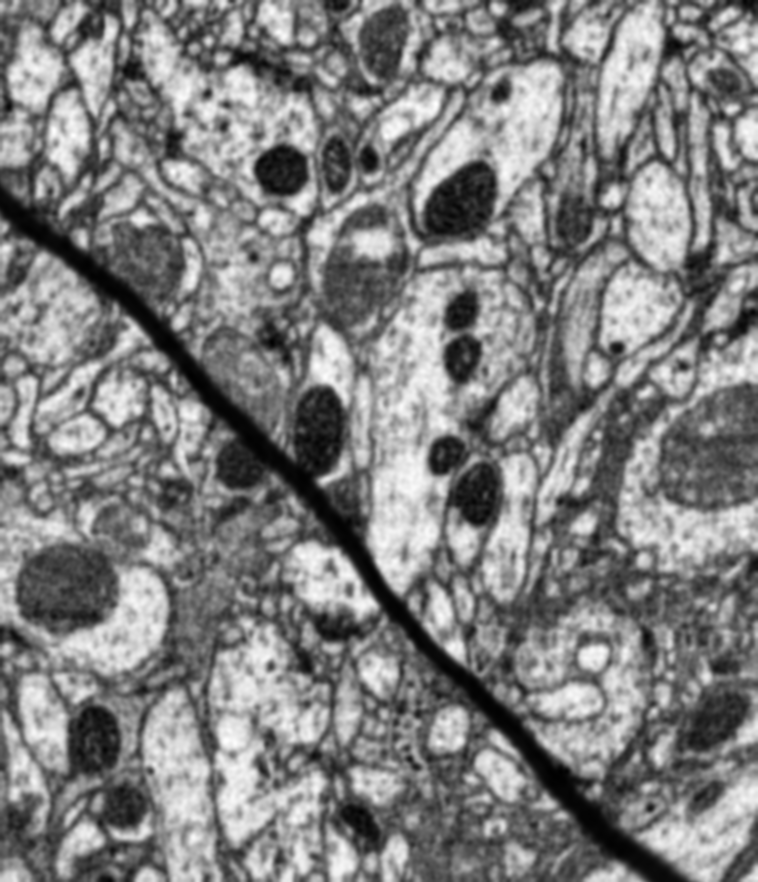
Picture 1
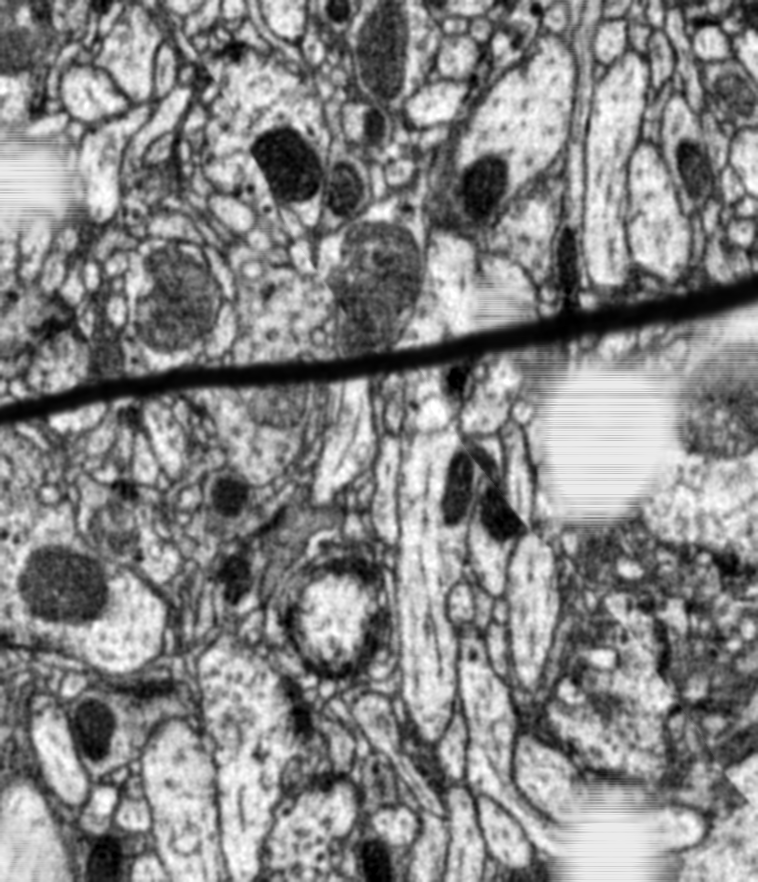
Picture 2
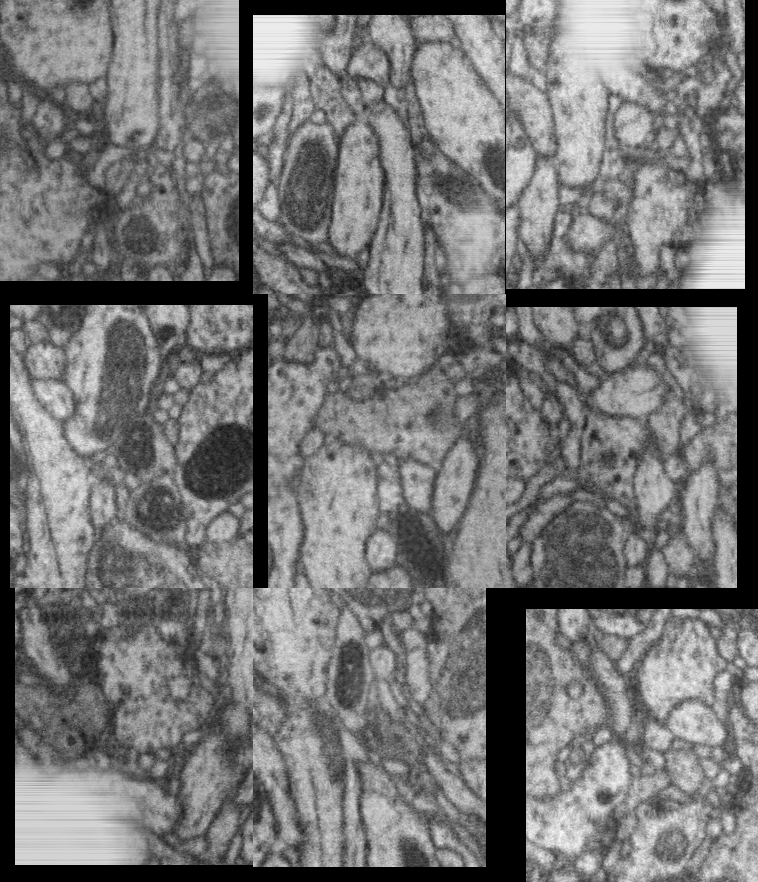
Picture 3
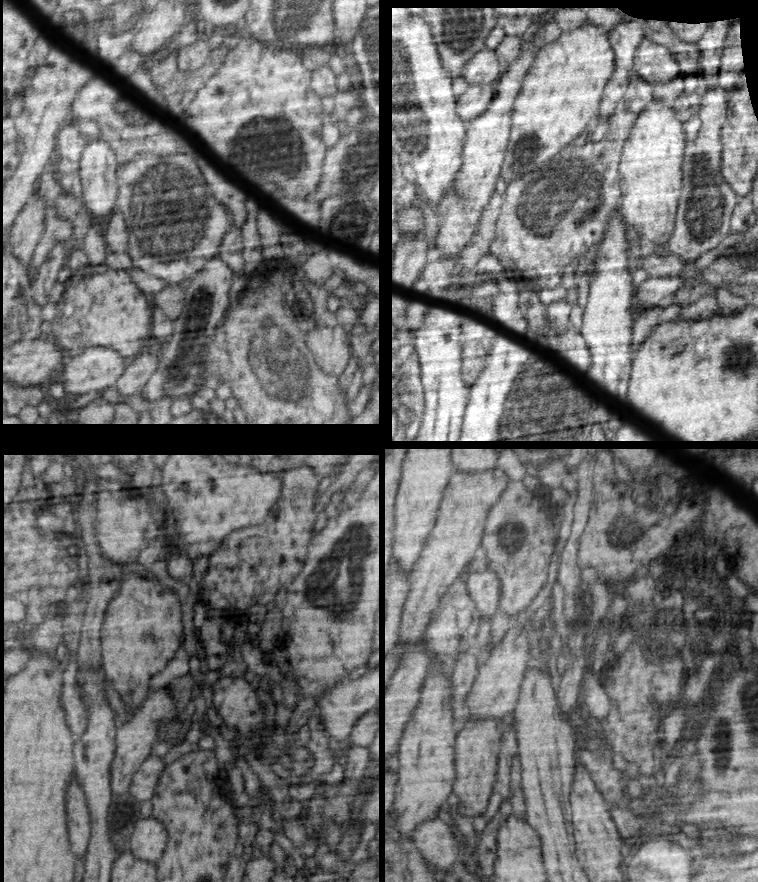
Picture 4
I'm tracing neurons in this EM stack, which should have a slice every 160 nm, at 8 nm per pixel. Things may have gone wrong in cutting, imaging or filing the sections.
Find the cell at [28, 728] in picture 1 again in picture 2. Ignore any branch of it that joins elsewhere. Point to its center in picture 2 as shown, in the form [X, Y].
[49, 731]

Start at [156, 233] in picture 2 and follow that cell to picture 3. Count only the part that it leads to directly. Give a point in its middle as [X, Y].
[544, 512]

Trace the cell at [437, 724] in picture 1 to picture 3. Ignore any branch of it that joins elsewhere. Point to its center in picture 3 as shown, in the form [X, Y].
[531, 106]

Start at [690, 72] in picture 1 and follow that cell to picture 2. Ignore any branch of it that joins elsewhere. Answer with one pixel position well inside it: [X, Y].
[733, 89]

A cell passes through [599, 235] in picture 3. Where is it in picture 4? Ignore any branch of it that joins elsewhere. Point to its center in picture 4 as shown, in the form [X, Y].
[436, 840]

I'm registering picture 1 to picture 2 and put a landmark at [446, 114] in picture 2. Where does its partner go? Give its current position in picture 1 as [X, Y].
[446, 108]

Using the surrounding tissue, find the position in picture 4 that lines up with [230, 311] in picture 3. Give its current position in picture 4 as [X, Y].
[279, 1]

